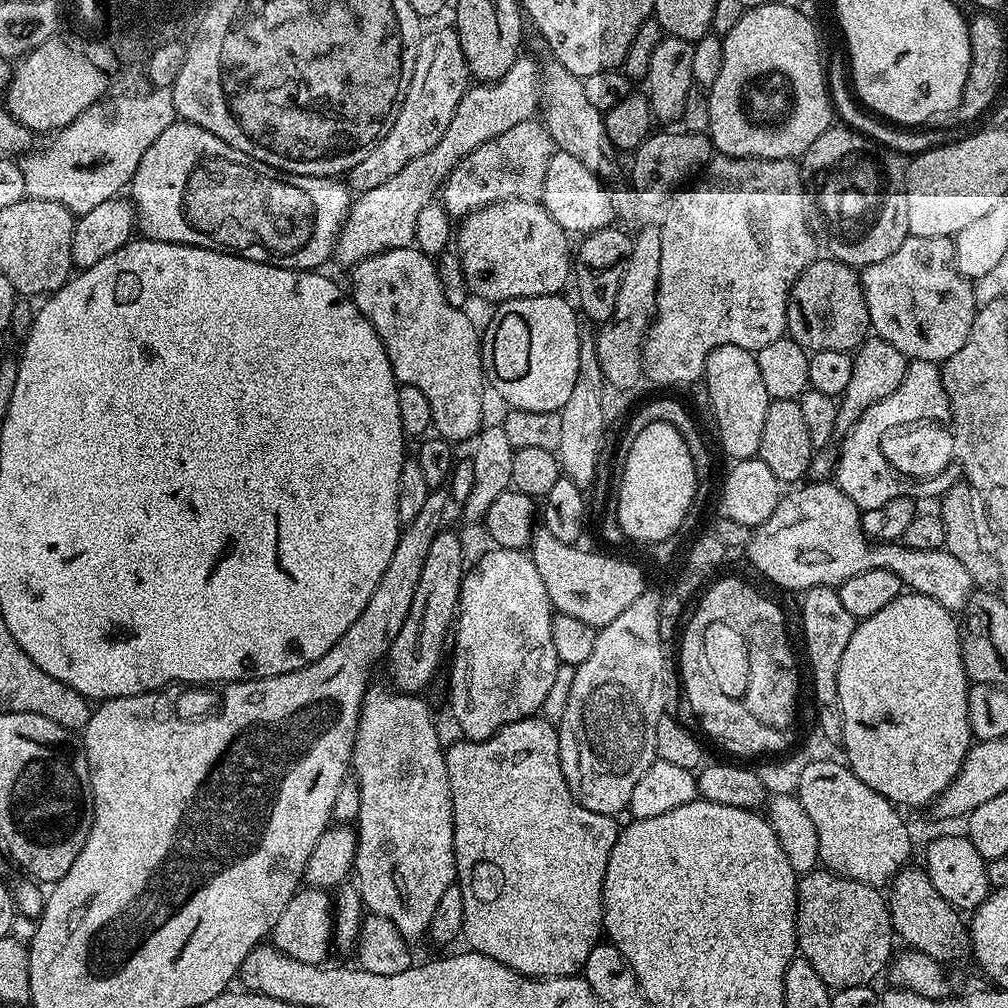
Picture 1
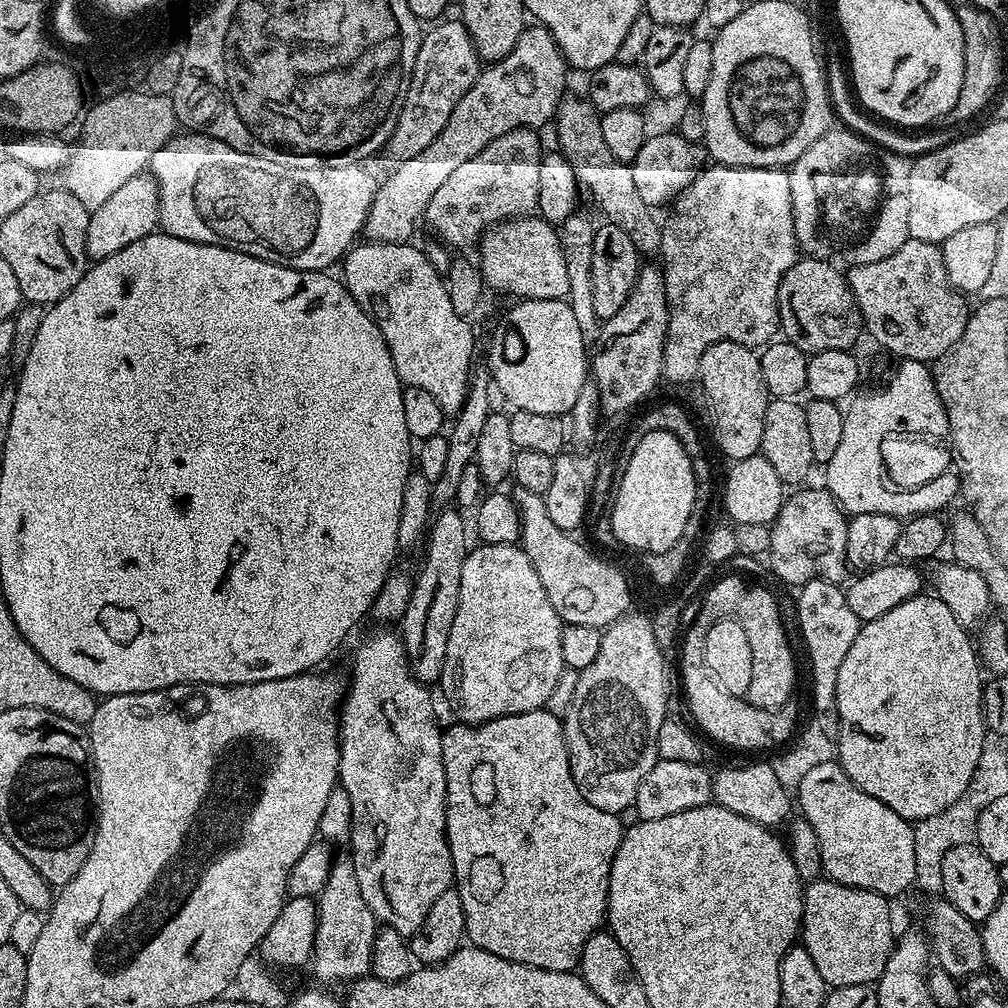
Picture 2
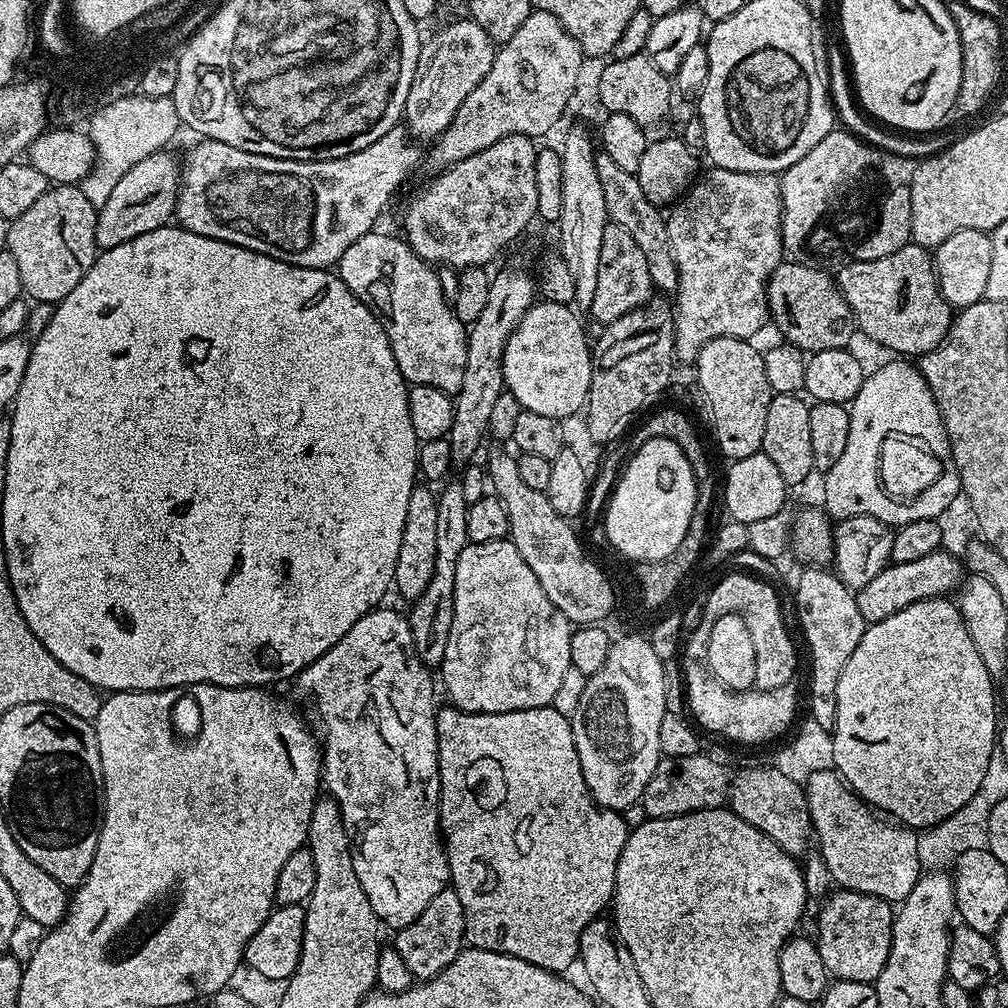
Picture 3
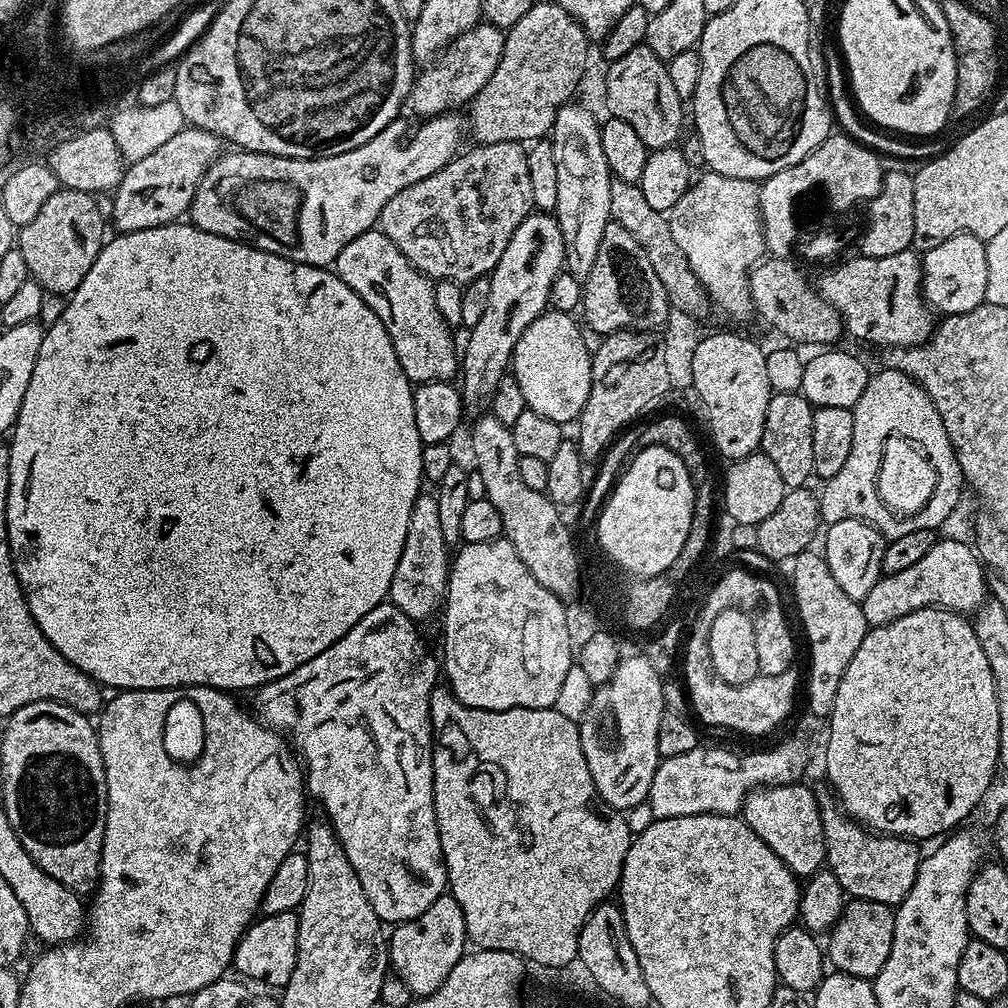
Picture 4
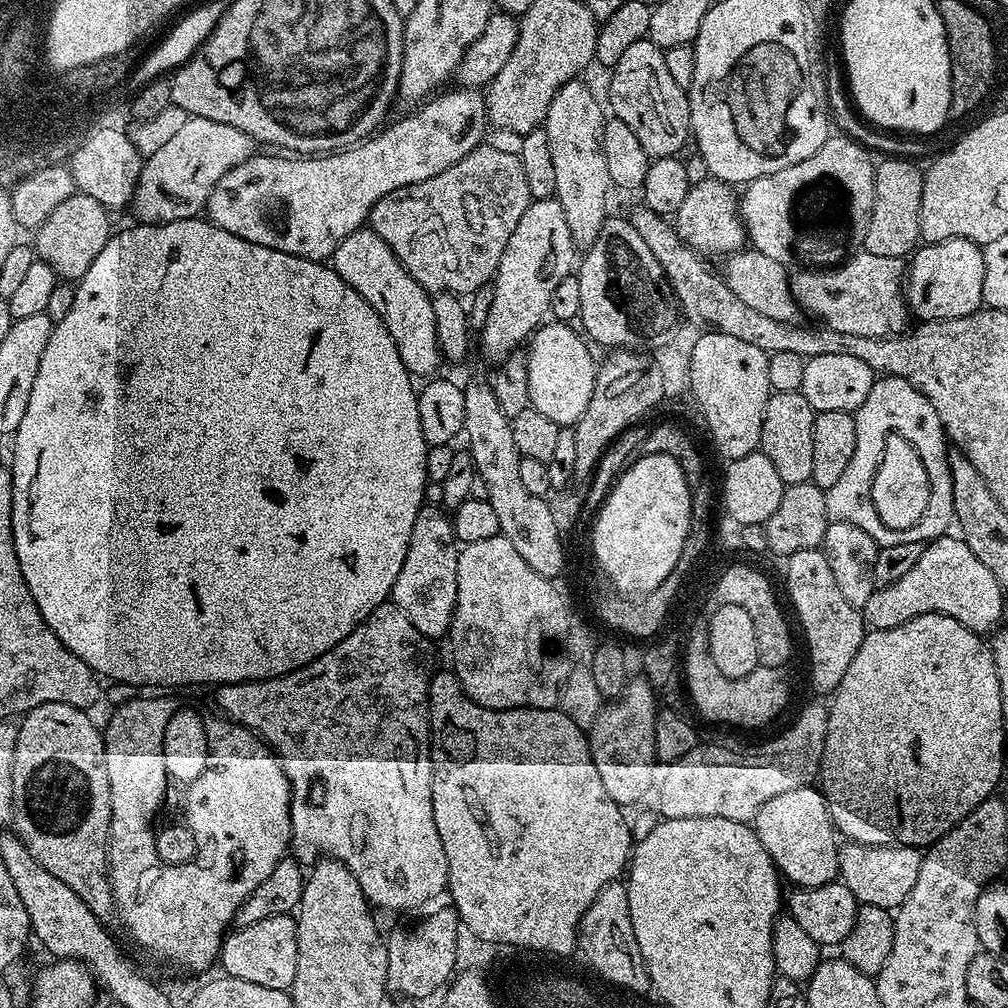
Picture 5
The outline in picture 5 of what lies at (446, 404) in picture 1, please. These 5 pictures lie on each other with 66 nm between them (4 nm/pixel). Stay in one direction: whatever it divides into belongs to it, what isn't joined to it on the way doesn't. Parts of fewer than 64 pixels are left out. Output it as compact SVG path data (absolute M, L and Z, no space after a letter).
M371 227L359 228L336 247L330 258L331 267L369 304L382 318L394 346L398 346L398 358L413 377L428 378L442 364L438 330L434 330L434 306L432 296L400 265L400 260L386 246L381 236Z

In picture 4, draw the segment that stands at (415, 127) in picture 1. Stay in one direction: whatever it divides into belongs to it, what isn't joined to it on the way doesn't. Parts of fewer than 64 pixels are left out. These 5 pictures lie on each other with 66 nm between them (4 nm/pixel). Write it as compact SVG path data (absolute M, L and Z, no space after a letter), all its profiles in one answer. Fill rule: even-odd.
M481 22L475 28L466 30L454 42L423 69L424 72L415 77L410 93L410 108L420 118L442 116L455 113L456 108L463 109L471 105L472 100L490 82L490 74L498 70L498 62L502 58L505 33L498 26ZM464 104L464 105L463 105Z

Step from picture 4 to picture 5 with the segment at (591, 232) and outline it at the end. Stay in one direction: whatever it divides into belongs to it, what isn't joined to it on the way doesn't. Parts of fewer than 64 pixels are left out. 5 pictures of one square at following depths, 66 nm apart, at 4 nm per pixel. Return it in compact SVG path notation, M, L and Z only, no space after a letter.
M580 78L574 79L560 88L558 94L554 94L554 102L550 102L550 110L546 114L542 127L550 138L550 158L554 158L555 199L559 200L562 208L566 210L566 222L570 225L570 236L574 238L577 249L586 250L594 246L594 238L598 238L604 221L609 219L610 181L606 170L606 154L602 150L606 108L601 101L601 105L596 101L595 94L582 81L583 79Z

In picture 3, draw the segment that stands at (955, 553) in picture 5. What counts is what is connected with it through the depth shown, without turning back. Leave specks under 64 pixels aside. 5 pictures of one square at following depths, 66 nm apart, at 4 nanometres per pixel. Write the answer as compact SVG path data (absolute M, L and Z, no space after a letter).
M945 550L926 554L926 558L918 558L915 562L889 563L888 567L882 570L882 574L866 582L866 586L856 592L858 610L865 625L882 622L882 618L890 618L890 614L898 614L898 610L906 610L906 606L914 606L914 602L944 598L955 593L961 587L965 576L965 565Z

